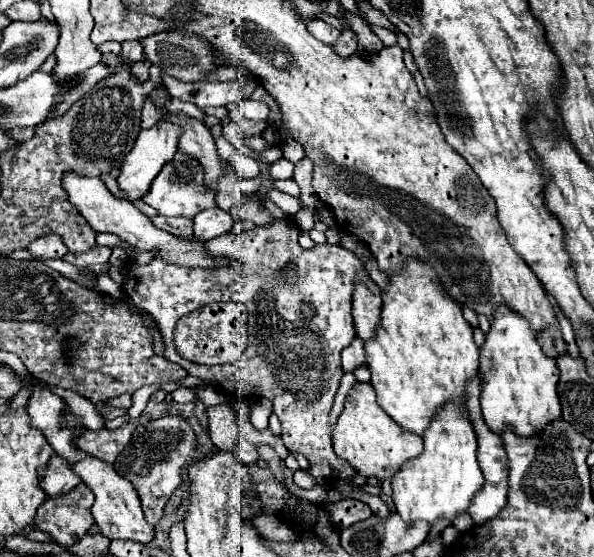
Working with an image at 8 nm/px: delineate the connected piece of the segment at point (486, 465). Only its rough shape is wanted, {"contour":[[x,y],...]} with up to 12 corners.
{"contour":[[480,381],[468,385],[484,485],[470,503],[474,525],[508,503],[508,457],[480,413]]}

